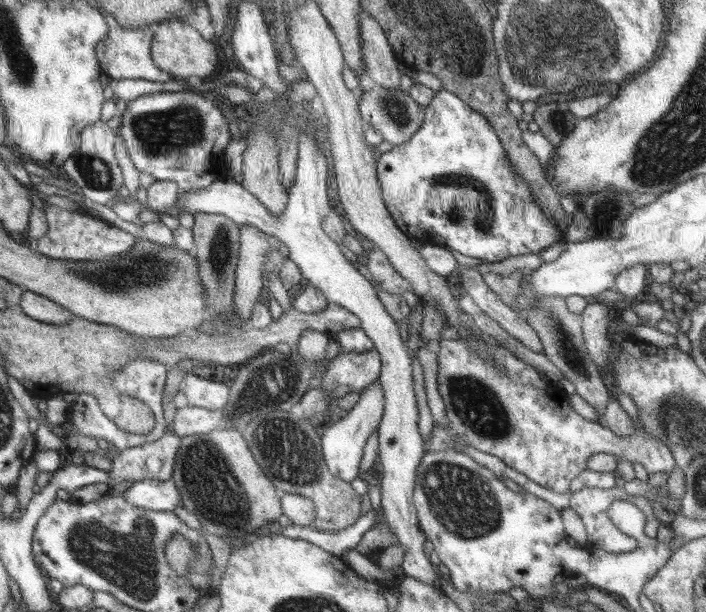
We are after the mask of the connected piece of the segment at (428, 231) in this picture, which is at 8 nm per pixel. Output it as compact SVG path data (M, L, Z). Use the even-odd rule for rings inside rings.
M443 88L437 90L425 106L423 124L413 138L377 158L377 180L381 186L383 206L397 224L397 230L407 238L417 240L421 246L433 244L451 248L467 258L495 264L507 260L509 256L539 254L543 248L557 244L561 238L549 224L547 216L541 214L527 182L513 172L505 148L487 118L473 112L469 104Z

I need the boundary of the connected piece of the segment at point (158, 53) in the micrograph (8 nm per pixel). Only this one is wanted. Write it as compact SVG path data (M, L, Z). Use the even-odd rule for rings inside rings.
M161 20L159 24L153 26L151 56L153 56L153 62L157 64L157 68L169 72L173 76L173 80L177 80L177 76L179 78L183 76L183 78L191 78L191 80L199 82L201 78L207 78L215 70L215 64L217 64L213 44L203 40L197 34L197 30L193 30L183 20Z

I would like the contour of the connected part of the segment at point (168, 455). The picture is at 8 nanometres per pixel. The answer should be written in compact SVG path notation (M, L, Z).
M165 434L155 442L141 444L117 452L111 460L109 486L113 484L133 484L133 482L167 482L173 476L175 454L179 452L183 438L177 434Z

